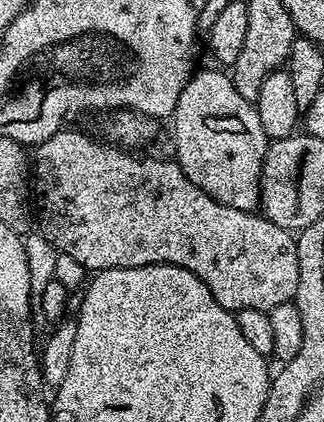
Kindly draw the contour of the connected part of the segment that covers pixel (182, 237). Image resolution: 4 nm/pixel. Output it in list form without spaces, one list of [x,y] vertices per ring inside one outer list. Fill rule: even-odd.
[[[63,127],[55,135],[51,135],[51,139],[47,139],[43,143],[39,143],[32,150],[31,153],[31,205],[35,210],[35,225],[39,232],[47,239],[47,242],[51,243],[57,252],[66,257],[69,256],[71,260],[77,265],[82,265],[83,268],[89,269],[88,271],[100,271],[102,269],[126,269],[127,267],[147,267],[148,265],[174,265],[175,267],[183,267],[187,271],[191,271],[198,279],[202,281],[207,287],[207,291],[211,291],[211,295],[215,295],[215,303],[219,303],[219,307],[228,309],[230,311],[236,311],[238,309],[246,309],[247,307],[255,307],[255,311],[263,311],[268,313],[270,309],[279,307],[279,303],[287,303],[294,300],[295,293],[292,288],[281,289],[281,237],[283,237],[283,230],[279,228],[275,223],[271,223],[260,212],[249,212],[247,210],[236,210],[235,207],[224,205],[221,202],[217,202],[211,195],[205,194],[199,187],[195,185],[182,171],[176,160],[169,159],[169,161],[144,161],[141,157],[136,157],[136,152],[130,151],[122,146],[110,143],[108,140],[102,139],[102,141],[96,141],[93,137],[87,137],[85,134],[80,133],[79,130],[73,129],[77,127]]]

